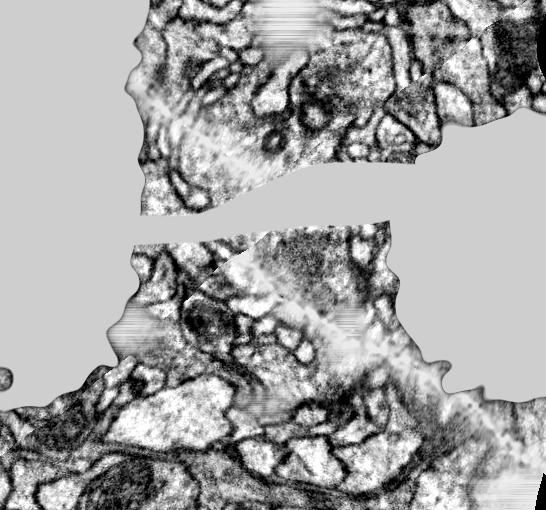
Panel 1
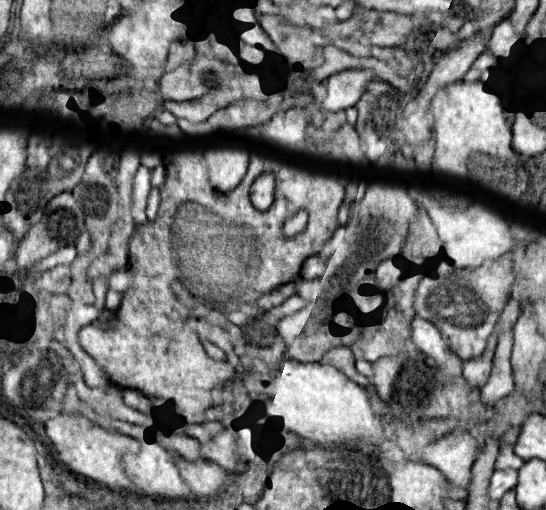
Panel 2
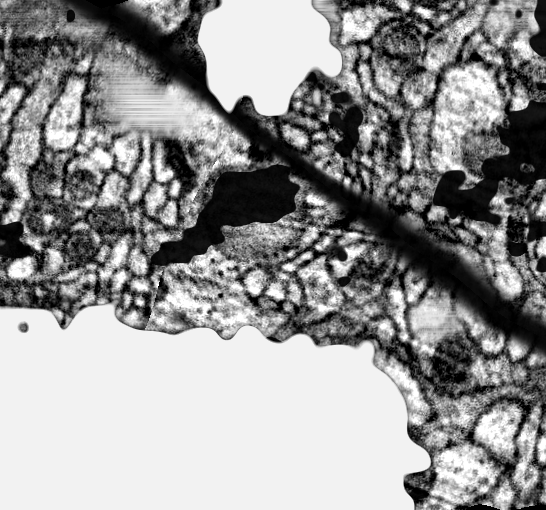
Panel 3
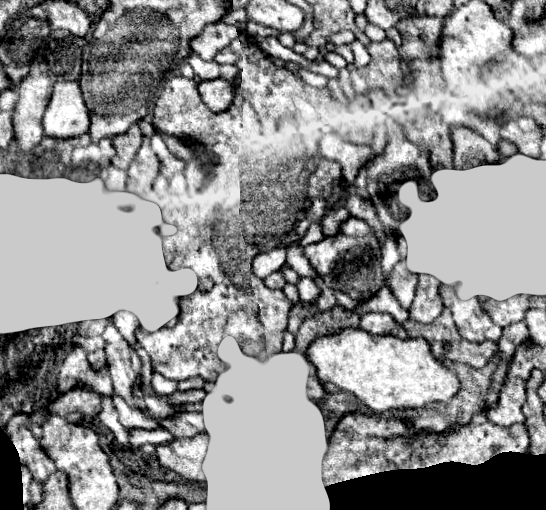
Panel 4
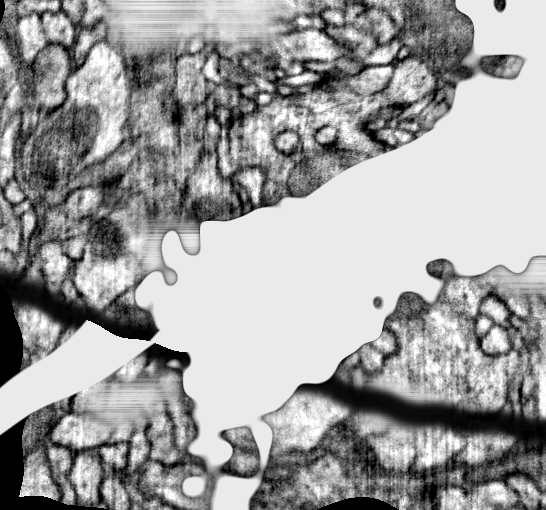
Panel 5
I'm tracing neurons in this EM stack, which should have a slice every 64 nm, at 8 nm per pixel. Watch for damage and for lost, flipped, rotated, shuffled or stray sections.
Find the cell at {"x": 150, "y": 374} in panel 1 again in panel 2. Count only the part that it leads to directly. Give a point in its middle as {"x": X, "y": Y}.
{"x": 343, "y": 359}

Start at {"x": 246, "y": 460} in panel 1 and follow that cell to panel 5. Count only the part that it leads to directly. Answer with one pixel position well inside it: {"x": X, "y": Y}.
{"x": 395, "y": 451}

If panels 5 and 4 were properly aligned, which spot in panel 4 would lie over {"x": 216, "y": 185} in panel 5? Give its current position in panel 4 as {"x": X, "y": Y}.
{"x": 390, "y": 153}

